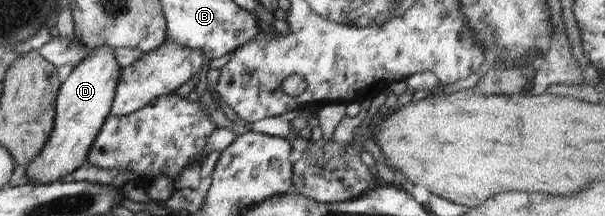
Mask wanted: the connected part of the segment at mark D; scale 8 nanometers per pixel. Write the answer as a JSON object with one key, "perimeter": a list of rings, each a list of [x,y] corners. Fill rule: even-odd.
{"perimeter":[[[112,48],[93,50],[83,62],[77,64],[70,76],[61,84],[56,96],[55,117],[49,141],[43,151],[25,167],[29,183],[50,184],[65,179],[73,171],[86,164],[91,144],[97,138],[103,122],[110,115],[119,73],[119,66]]]}

